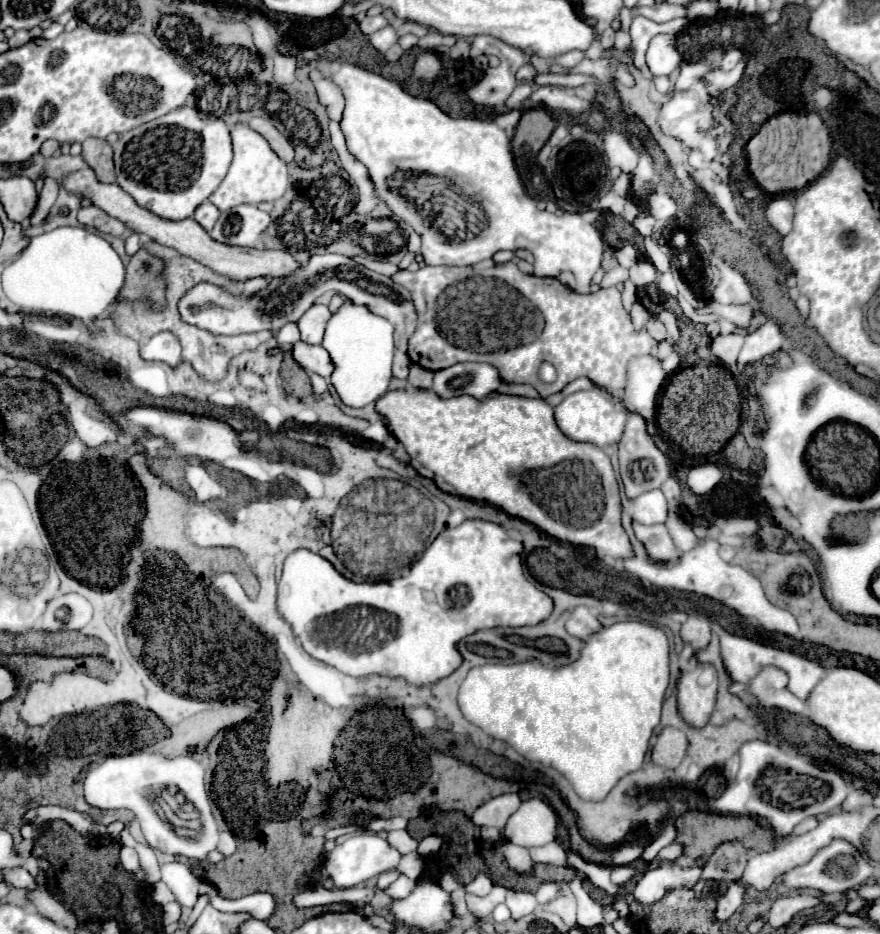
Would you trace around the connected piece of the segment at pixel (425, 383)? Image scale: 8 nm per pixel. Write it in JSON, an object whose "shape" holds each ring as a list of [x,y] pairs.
{"shape":[[[410,365],[410,375],[408,375],[408,387],[412,389],[424,389],[424,387],[430,387],[432,385],[432,377],[434,373],[420,367],[420,365]]]}

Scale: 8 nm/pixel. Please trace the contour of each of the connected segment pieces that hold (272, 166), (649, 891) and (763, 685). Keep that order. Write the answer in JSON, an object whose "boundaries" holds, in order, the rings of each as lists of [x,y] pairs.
{"boundaries":[[[[246,123],[232,125],[230,135],[232,135],[234,159],[232,159],[232,165],[228,169],[228,175],[224,177],[220,187],[214,191],[210,201],[220,211],[226,211],[226,209],[232,209],[232,207],[242,205],[242,203],[258,205],[262,201],[280,199],[288,189],[288,167],[286,167],[286,163],[272,151],[272,147],[268,147],[268,141],[260,133],[252,131],[252,127],[248,127]]],[[[660,865],[658,869],[644,873],[636,887],[634,887],[634,897],[648,905],[664,897],[668,889],[676,887],[694,887],[696,881],[700,879],[702,867],[690,867],[690,869],[680,869],[680,867],[670,867],[670,865]]],[[[764,667],[762,673],[748,687],[764,705],[782,707],[788,711],[792,709],[794,713],[802,711],[802,703],[786,691],[786,675],[780,669]]]]}

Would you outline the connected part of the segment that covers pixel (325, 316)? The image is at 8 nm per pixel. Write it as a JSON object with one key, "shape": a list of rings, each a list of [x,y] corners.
{"shape":[[[312,305],[300,319],[298,319],[298,329],[300,329],[300,339],[304,343],[314,343],[318,345],[324,335],[324,325],[330,319],[330,309],[326,305]]]}

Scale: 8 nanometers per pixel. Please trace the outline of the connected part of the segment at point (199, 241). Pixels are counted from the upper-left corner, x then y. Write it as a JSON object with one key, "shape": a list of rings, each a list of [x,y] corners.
{"shape":[[[84,167],[84,169],[76,171],[74,175],[70,175],[64,185],[66,185],[66,189],[76,191],[78,195],[90,199],[96,207],[104,209],[108,215],[112,215],[112,217],[120,219],[122,223],[126,223],[128,229],[140,231],[140,233],[148,235],[152,241],[158,241],[158,243],[168,245],[168,247],[174,247],[182,255],[190,255],[192,259],[200,261],[202,265],[206,265],[212,271],[216,271],[220,275],[226,275],[230,279],[246,281],[246,279],[260,277],[260,275],[264,275],[264,277],[288,275],[292,269],[298,267],[298,263],[288,253],[282,255],[282,251],[258,251],[258,249],[250,249],[250,247],[232,247],[232,245],[218,243],[194,219],[184,219],[184,221],[160,219],[158,215],[152,215],[148,209],[138,207],[136,201],[122,187],[118,187],[116,183],[112,183],[112,185],[100,183],[90,167]]]}

